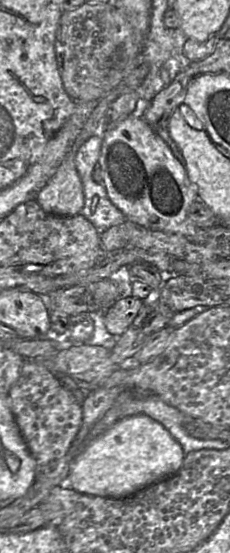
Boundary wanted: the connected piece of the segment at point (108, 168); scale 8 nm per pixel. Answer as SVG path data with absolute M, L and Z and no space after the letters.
M131 114L115 126L107 128L102 138L98 165L102 169L104 187L111 202L125 218L150 230L193 236L198 227L189 219L188 209L197 199L197 188L155 129L143 118Z

